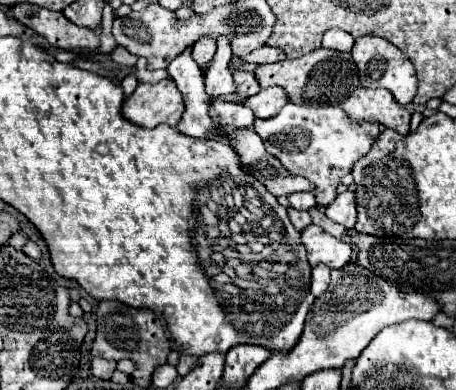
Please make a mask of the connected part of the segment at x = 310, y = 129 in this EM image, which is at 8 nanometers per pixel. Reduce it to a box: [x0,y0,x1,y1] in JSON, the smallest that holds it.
[253,103,379,205]

